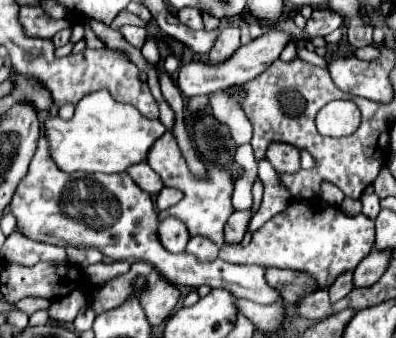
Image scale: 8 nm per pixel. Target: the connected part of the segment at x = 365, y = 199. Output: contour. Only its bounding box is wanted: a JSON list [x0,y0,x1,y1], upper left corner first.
[360,194,380,218]

